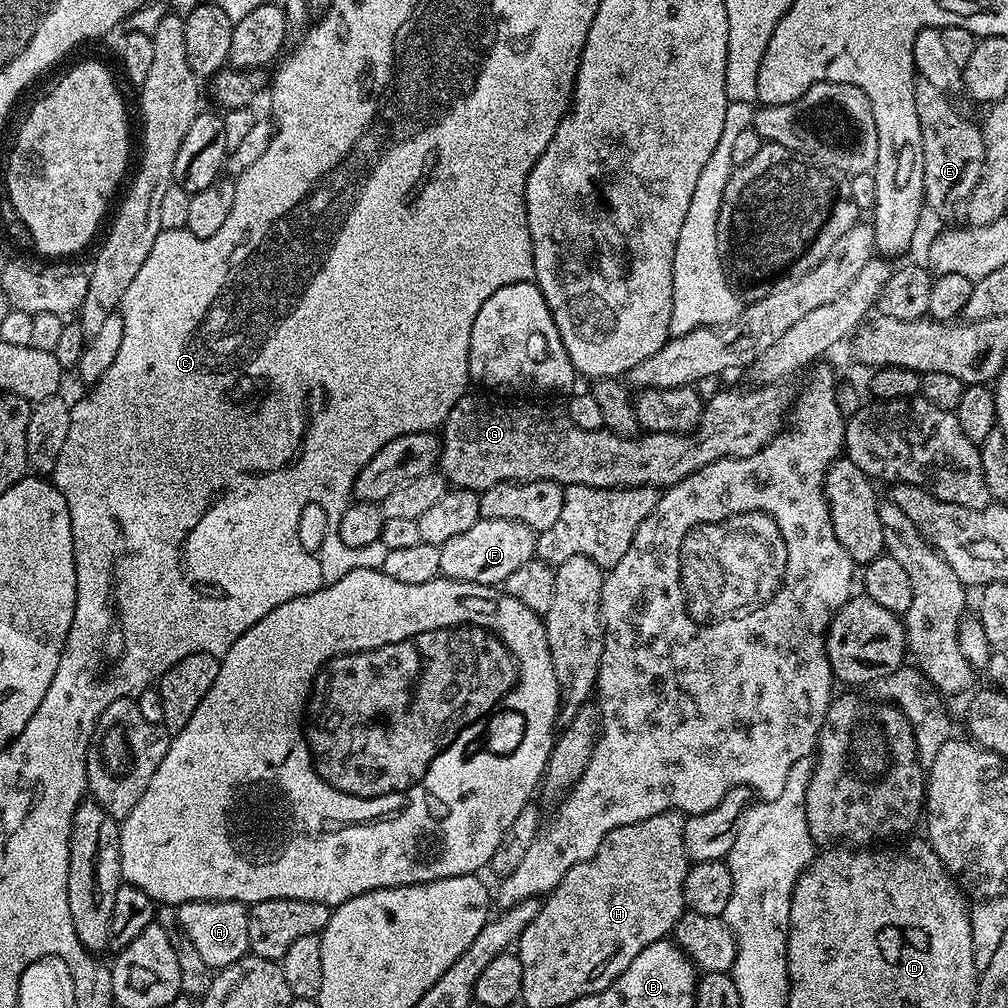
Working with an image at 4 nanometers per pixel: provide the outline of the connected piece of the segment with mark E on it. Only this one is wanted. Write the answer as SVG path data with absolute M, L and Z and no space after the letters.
M921 79L912 89L914 110L918 110L918 126L922 130L922 158L924 159L924 199L927 207L940 208L947 200L967 201L968 195L980 181L980 165L984 162L984 134L979 123L971 124L952 109L947 95L939 92L930 82Z

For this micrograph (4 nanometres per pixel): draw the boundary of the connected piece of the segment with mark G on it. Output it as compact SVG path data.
M756 386L751 389L753 392L716 392L712 397L707 397L706 403L703 405L700 422L694 429L694 434L685 434L683 432L649 432L641 435L641 440L637 438L625 438L618 436L614 432L601 430L599 432L591 432L590 430L578 430L578 426L574 426L567 415L560 414L555 416L548 408L543 408L540 402L524 402L528 404L503 404L500 400L487 400L484 396L472 396L466 394L454 406L454 410L450 410L450 414L444 420L442 431L439 433L440 438L440 459L438 461L438 471L445 481L451 487L465 488L471 492L485 492L487 488L492 488L495 484L507 484L509 482L527 482L529 480L557 480L559 484L585 484L591 488L643 488L651 486L657 490L667 490L672 485L682 482L682 478L686 478L690 474L694 474L698 470L702 470L702 466L706 466L715 460L724 460L727 456L749 456L754 454L759 448L765 448L770 441L781 431L784 418L784 396L779 392L780 388L776 386Z

